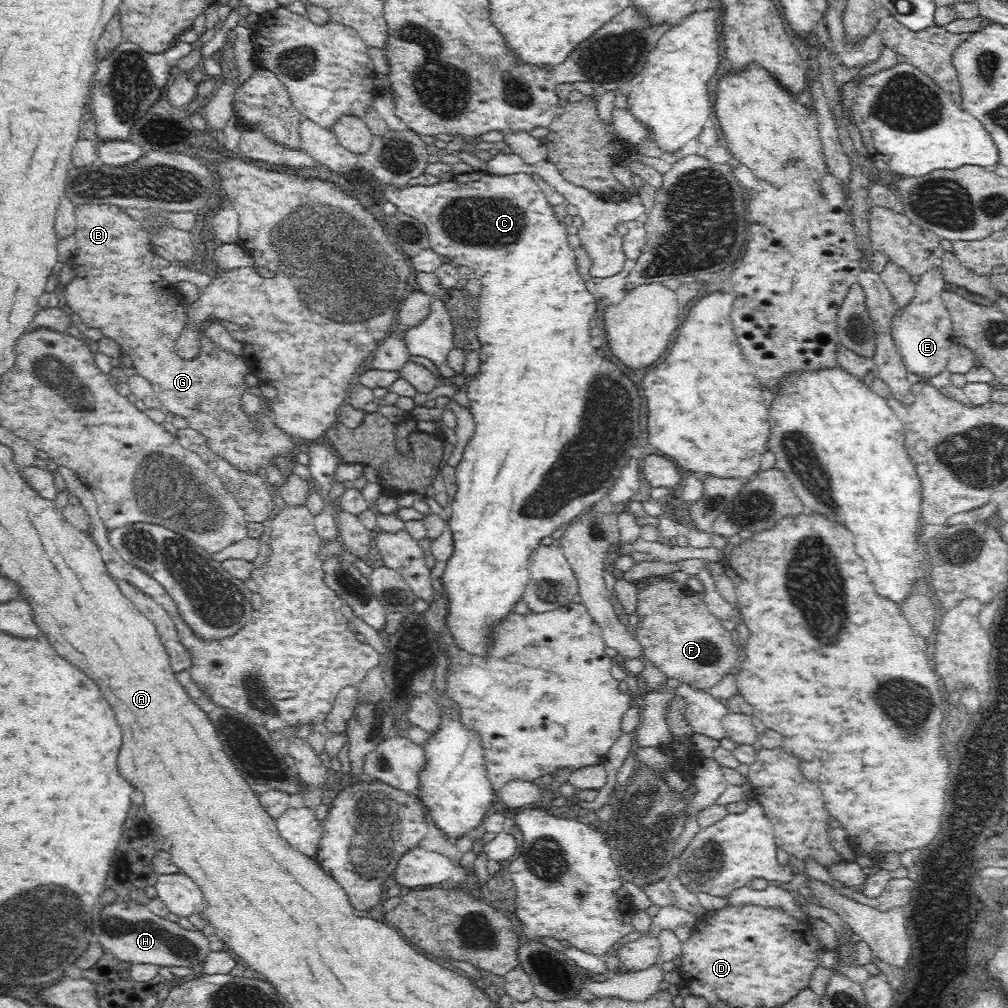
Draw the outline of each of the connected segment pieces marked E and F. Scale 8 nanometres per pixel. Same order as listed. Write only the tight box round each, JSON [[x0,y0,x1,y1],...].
[[891,267,951,378],[634,579,740,688]]

